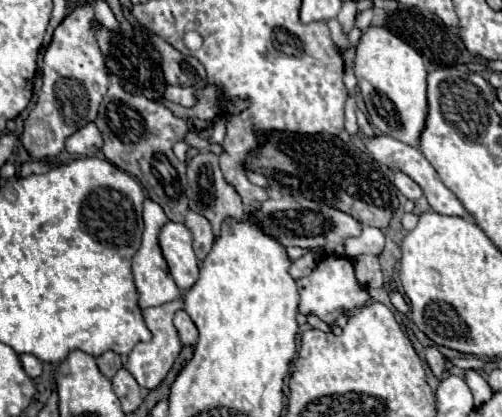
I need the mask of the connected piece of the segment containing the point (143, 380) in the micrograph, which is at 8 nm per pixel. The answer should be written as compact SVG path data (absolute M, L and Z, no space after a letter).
M173 300L173 302L167 302L167 304L161 304L161 306L155 306L155 308L145 308L143 310L143 320L145 320L145 326L151 330L153 338L149 342L139 342L135 344L135 348L131 350L131 354L127 356L127 364L125 364L125 370L129 370L129 374L137 380L137 384L141 388L147 388L147 390L153 390L161 384L161 380L167 376L167 372L171 370L175 358L179 356L181 352L181 342L177 338L177 330L173 326L173 314L177 310L183 308L183 300Z

